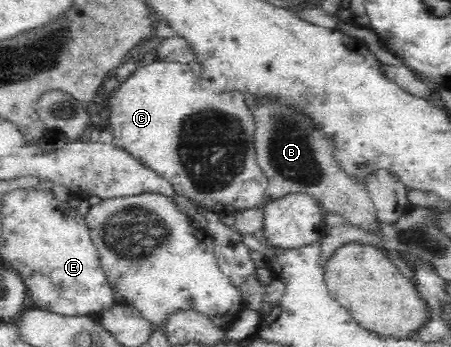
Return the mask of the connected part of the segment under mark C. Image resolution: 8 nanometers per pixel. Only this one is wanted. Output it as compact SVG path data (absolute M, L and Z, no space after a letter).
M193 60L187 64L179 62L152 62L151 64L142 66L133 72L133 76L129 80L125 80L112 92L110 97L110 118L109 126L113 133L112 143L121 150L125 151L135 158L141 165L153 170L161 179L169 182L173 187L176 195L189 198L196 206L205 206L211 212L221 215L235 214L249 208L262 208L268 201L266 191L268 188L268 178L261 169L257 168L257 154L255 154L255 120L253 114L249 110L249 106L245 104L241 94L211 94L207 90L203 90L204 85L200 82L201 65Z

